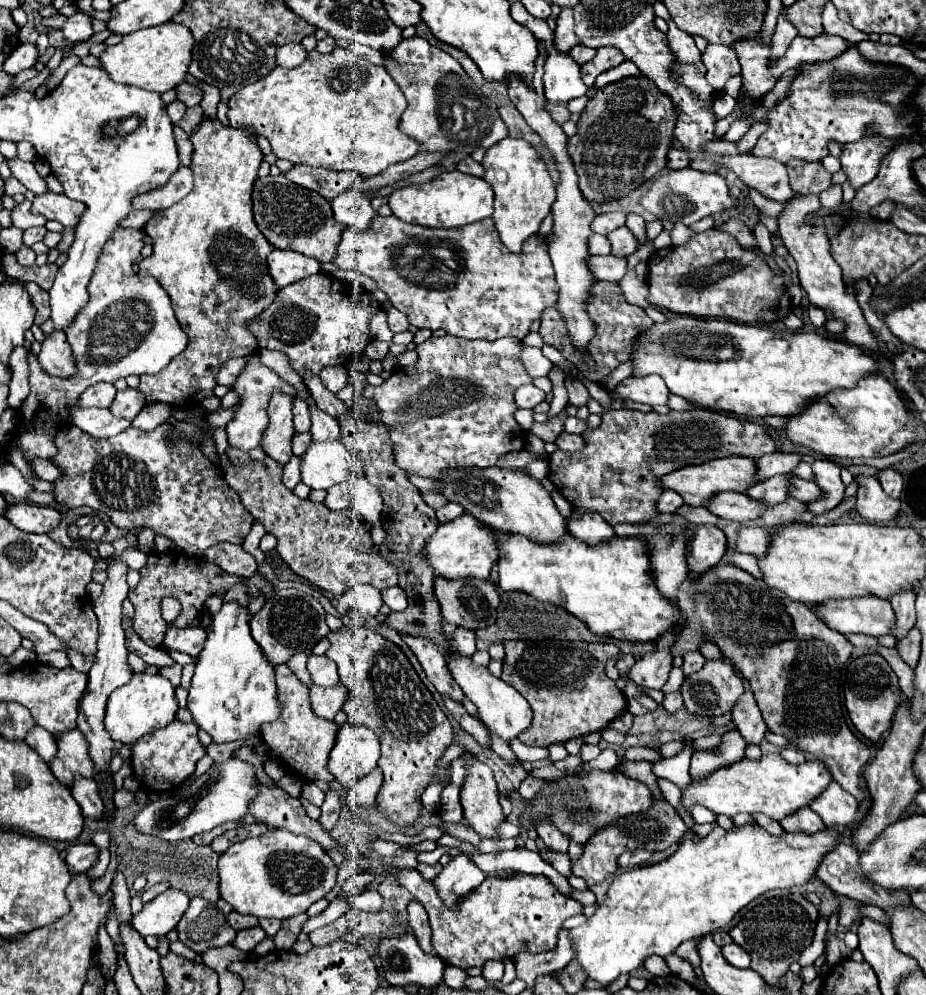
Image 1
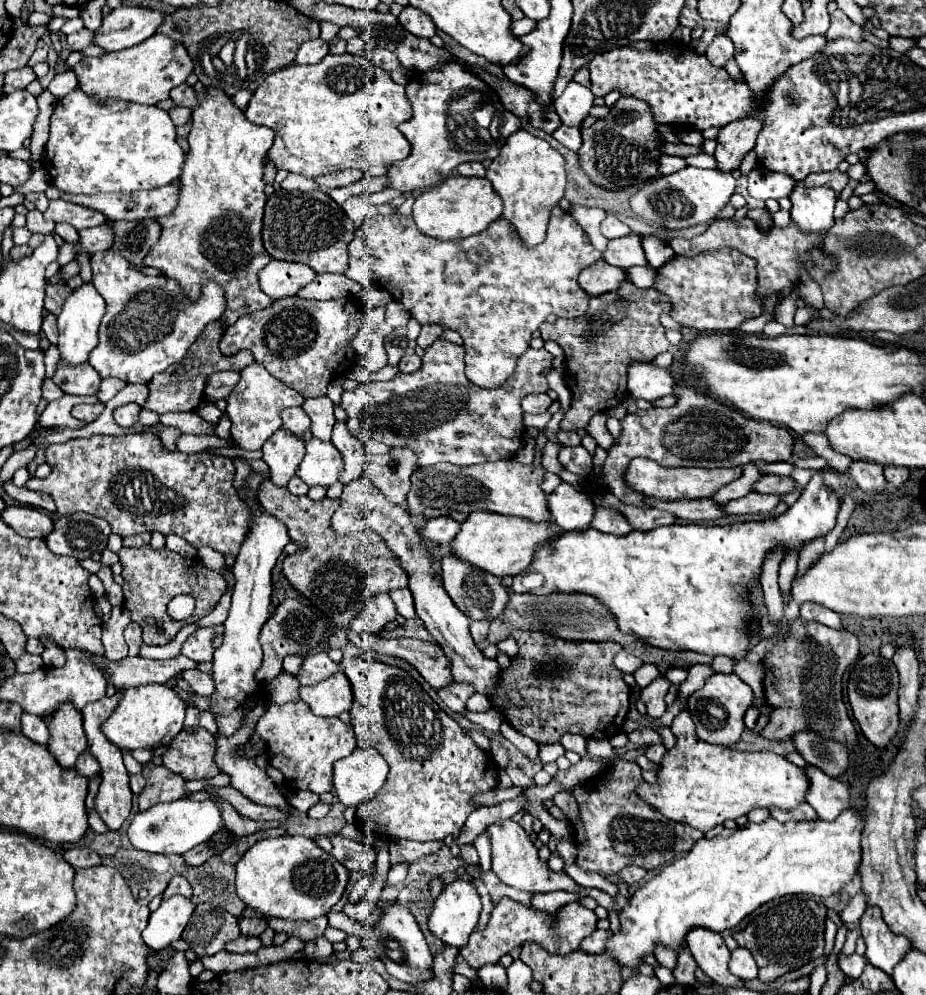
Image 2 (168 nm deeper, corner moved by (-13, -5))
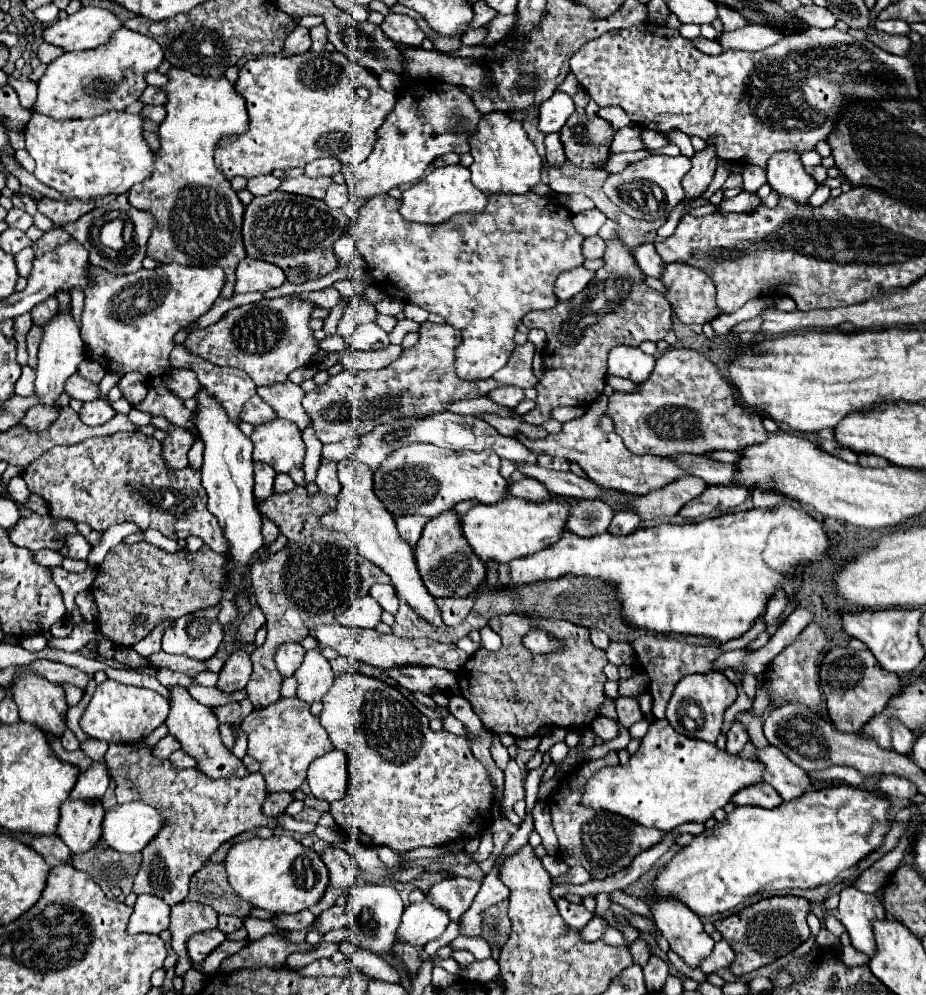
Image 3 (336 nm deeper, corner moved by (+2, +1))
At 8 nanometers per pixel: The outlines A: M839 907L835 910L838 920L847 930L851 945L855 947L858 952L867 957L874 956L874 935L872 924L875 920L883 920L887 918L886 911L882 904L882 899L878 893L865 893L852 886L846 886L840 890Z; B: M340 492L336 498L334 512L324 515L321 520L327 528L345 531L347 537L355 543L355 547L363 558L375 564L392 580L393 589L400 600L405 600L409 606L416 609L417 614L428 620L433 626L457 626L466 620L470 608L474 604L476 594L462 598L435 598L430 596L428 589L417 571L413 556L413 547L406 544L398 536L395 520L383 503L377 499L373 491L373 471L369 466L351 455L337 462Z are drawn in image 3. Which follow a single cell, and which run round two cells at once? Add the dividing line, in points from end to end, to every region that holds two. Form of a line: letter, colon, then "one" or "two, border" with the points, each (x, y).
A: one
B: two, border (435, 598), (437, 610), (444, 624)

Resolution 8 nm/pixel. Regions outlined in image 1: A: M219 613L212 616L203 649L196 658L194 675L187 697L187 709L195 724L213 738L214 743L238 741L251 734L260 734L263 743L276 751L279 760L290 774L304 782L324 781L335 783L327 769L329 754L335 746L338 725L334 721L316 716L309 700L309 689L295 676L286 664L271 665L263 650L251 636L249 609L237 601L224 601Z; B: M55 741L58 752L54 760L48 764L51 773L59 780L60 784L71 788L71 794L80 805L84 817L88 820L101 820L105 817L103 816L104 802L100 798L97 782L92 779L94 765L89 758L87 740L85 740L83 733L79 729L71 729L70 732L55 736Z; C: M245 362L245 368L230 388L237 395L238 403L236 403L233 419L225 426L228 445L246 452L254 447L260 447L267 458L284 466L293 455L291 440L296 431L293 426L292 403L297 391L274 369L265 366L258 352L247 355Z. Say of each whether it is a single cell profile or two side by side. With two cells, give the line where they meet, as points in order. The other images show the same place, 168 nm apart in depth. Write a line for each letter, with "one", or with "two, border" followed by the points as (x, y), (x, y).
A: two, border (274, 666), (274, 683), (281, 711), (276, 719), (265, 723), (258, 730), (259, 733)
B: two, border (91, 778), (78, 775), (73, 780), (71, 787)
C: two, border (294, 397), (280, 392), (269, 398), (265, 410), (268, 423), (261, 435), (260, 446)

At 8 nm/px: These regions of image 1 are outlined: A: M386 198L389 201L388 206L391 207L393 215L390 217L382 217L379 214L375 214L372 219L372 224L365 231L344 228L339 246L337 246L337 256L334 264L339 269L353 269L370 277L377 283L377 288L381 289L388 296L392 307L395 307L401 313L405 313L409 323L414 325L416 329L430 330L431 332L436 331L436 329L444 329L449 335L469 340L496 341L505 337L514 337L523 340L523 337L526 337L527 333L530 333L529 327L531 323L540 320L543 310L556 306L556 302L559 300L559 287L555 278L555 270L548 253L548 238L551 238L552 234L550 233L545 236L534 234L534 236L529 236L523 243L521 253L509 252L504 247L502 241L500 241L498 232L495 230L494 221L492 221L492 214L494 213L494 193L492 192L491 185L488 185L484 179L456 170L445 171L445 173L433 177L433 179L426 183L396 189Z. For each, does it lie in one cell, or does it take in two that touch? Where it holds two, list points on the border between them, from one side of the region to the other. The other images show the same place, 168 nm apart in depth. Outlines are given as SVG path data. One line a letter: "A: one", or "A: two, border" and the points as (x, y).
A: two, border (393, 215), (406, 222), (432, 228), (462, 227), (471, 222), (491, 218)

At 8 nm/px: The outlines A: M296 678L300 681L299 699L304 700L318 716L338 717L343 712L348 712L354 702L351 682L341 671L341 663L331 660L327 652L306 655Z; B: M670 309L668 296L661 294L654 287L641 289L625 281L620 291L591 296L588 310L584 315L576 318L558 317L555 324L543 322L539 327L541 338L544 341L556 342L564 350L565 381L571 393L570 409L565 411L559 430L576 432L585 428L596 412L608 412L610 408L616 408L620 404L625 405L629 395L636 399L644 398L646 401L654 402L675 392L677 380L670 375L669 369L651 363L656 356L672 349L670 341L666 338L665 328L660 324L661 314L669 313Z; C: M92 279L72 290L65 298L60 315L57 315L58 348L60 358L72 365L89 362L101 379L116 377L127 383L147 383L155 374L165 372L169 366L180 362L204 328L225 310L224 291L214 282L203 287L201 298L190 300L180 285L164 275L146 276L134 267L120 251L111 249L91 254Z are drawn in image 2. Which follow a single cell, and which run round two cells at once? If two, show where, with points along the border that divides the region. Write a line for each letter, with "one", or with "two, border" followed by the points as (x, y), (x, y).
A: two, border (340, 672), (336, 672), (314, 685), (307, 684), (301, 686)
B: two, border (650, 363), (648, 361), (635, 361), (629, 367), (626, 382), (629, 394)
C: two, border (91, 281), (104, 300), (105, 308), (98, 325), (98, 341), (89, 352), (87, 361)

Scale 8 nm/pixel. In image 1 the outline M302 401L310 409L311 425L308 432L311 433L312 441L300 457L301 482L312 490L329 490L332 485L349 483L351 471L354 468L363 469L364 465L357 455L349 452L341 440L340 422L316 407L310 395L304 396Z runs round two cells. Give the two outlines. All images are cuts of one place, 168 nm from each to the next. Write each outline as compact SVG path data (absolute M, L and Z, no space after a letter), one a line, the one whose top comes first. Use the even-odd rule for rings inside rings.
M310 395L304 396L302 401L307 403L310 409L311 425L308 432L311 433L312 440L318 442L340 440L340 422L316 407Z
M340 440L311 441L300 457L301 482L309 489L329 490L332 485L349 483L351 471L364 468Z

